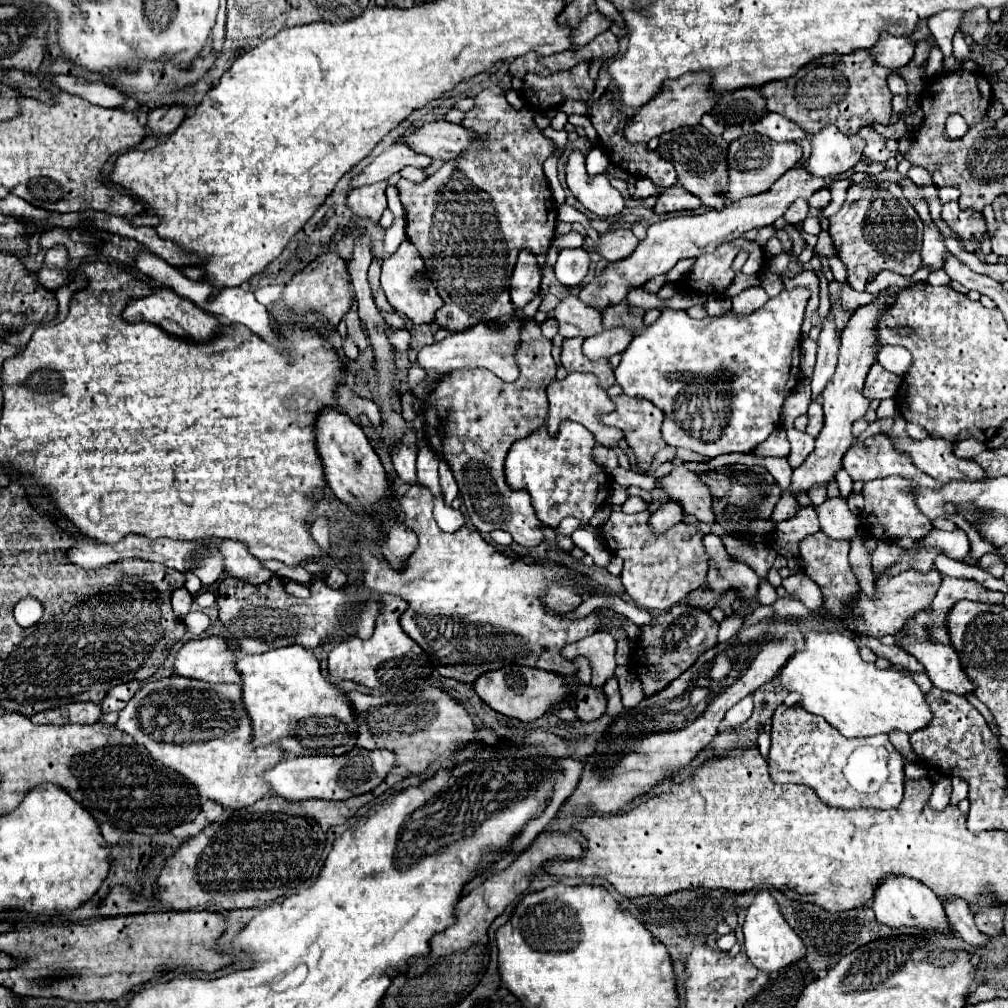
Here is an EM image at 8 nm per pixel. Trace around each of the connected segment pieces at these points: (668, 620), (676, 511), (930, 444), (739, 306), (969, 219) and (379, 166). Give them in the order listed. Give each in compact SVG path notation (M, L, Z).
M681 603L667 609L663 615L655 617L653 625L645 625L633 655L633 669L645 689L645 695L661 691L675 677L687 671L703 651L711 649L717 643L717 631L719 623L713 621L709 613Z
M665 501L665 503L661 503L661 507L657 511L651 513L649 527L655 535L661 535L663 531L669 531L675 523L679 523L681 515L683 515L683 509L679 503Z
M895 415L895 425L891 429L891 443L893 443L893 447L899 453L905 453L915 463L915 467L919 467L919 471L927 473L929 477L933 477L939 483L949 483L951 479L965 479L965 477L967 479L981 479L981 477L985 477L985 471L977 463L973 463L971 459L957 459L953 455L953 451L951 451L951 443L949 441L933 439L933 437L927 437L923 441L915 441L915 439L911 439L907 435L905 427L907 427L907 421L901 415Z
M747 287L747 289L743 289L739 295L731 297L731 301L733 301L733 311L735 311L735 313L741 313L741 315L753 313L753 311L759 309L761 305L765 305L767 299L769 299L769 295L765 293L763 287Z
M955 201L943 205L941 219L953 229L959 239L965 243L981 245L985 239L989 239L989 229L987 221L981 211L971 211L971 209L961 209Z
M397 143L397 145L391 145L387 151L383 151L379 157L375 157L373 163L367 165L359 175L355 175L355 179L351 179L351 187L361 187L361 185L385 181L385 179L389 179L389 175L401 171L405 165L423 169L423 167L431 165L431 161L433 161L431 157L419 155L411 147Z

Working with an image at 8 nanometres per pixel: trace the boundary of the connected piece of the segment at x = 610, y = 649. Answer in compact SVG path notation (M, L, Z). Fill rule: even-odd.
M601 627L593 635L581 639L579 643L567 645L562 650L566 660L572 660L581 655L591 663L593 669L593 685L603 687L605 681L615 673L617 661L615 661L615 639L609 633L607 627Z

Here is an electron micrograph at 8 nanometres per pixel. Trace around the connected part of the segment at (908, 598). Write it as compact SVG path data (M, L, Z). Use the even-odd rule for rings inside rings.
M931 569L927 573L921 571L903 571L899 575L883 575L877 579L877 599L871 601L867 599L863 593L859 595L859 601L855 605L855 609L859 609L857 613L863 617L863 623L859 625L859 633L869 633L873 637L883 637L883 635L897 635L901 633L903 625L907 621L911 621L919 611L925 611L927 607L931 607L931 599L935 597L935 591L939 589L943 575L937 569Z

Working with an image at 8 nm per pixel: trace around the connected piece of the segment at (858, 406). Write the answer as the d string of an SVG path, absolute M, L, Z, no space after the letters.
M889 293L885 297L879 297L875 303L859 307L853 313L853 317L849 319L847 327L843 329L841 345L839 345L839 355L837 355L837 369L835 369L835 375L831 377L829 385L823 391L825 425L823 425L821 433L817 435L817 447L803 461L803 465L793 471L793 485L791 485L791 489L783 491L781 501L775 505L773 521L783 521L783 519L793 517L797 513L797 507L799 507L799 503L795 499L797 491L809 491L817 483L831 481L835 477L835 473L841 469L841 457L853 445L853 433L851 433L853 421L863 417L867 413L867 409L869 409L869 401L863 395L863 383L865 383L869 367L875 363L875 353L877 353L877 347L875 347L877 315L889 303L893 303L893 299L895 299L895 293Z

